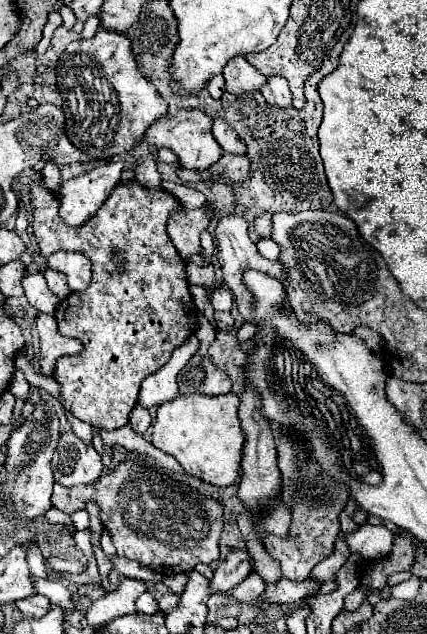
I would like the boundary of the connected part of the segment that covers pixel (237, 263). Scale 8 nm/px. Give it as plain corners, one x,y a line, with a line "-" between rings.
229,213
229,215
223,215
217,219
217,227
215,227
215,239
217,239
217,259
219,259
219,265
221,265
221,271
223,271
223,281
225,285
233,291
235,299
237,299
237,305
239,305
239,313
243,315
246,322
253,323
253,315
249,313
249,305
251,305
251,293
247,293
247,287
241,283
241,273
243,269
259,269
259,271
265,271
265,273
273,273
273,277
277,277
279,281
285,281
285,271
283,271
283,265
279,261
271,263
267,259
263,259
255,247
255,243
249,239
249,233
247,233
247,227
249,223
243,219
243,215
239,213

